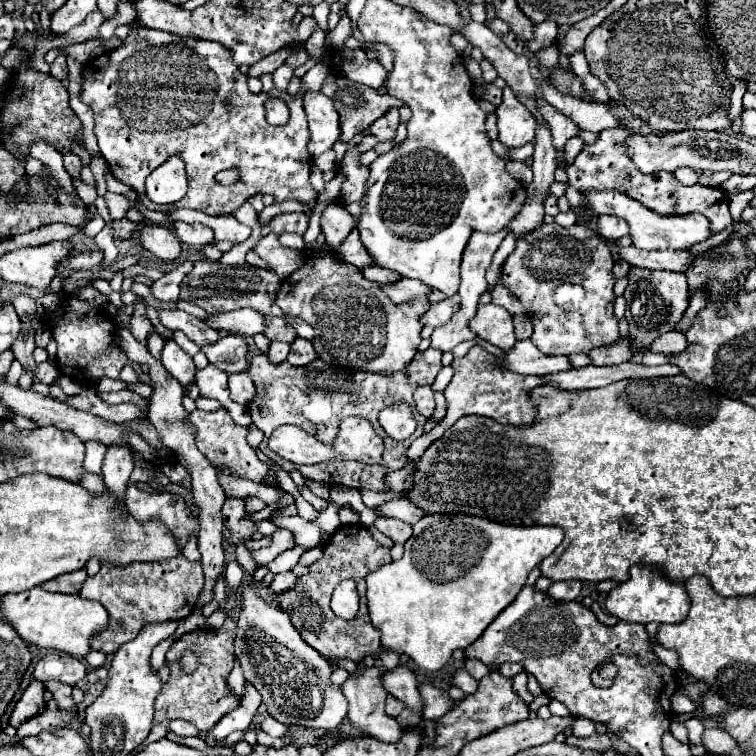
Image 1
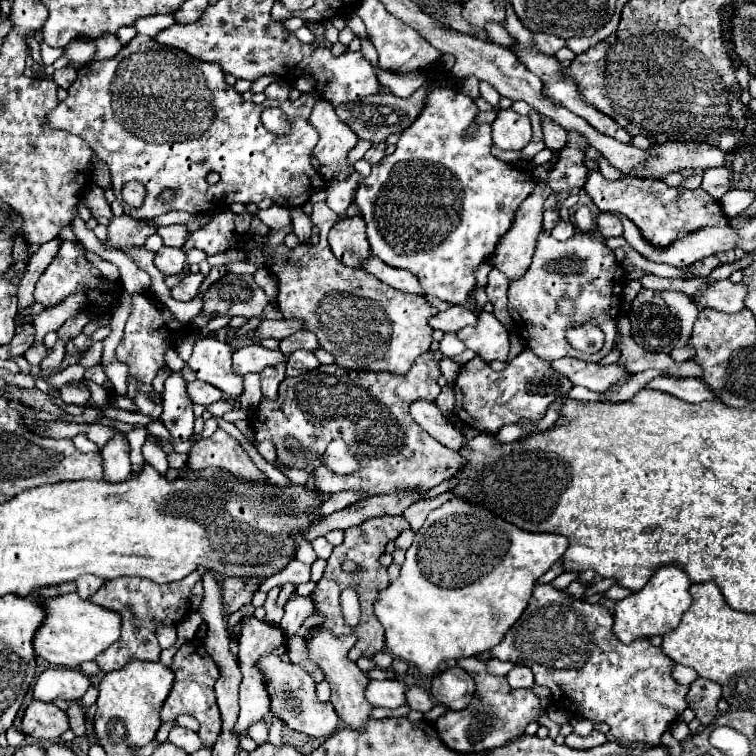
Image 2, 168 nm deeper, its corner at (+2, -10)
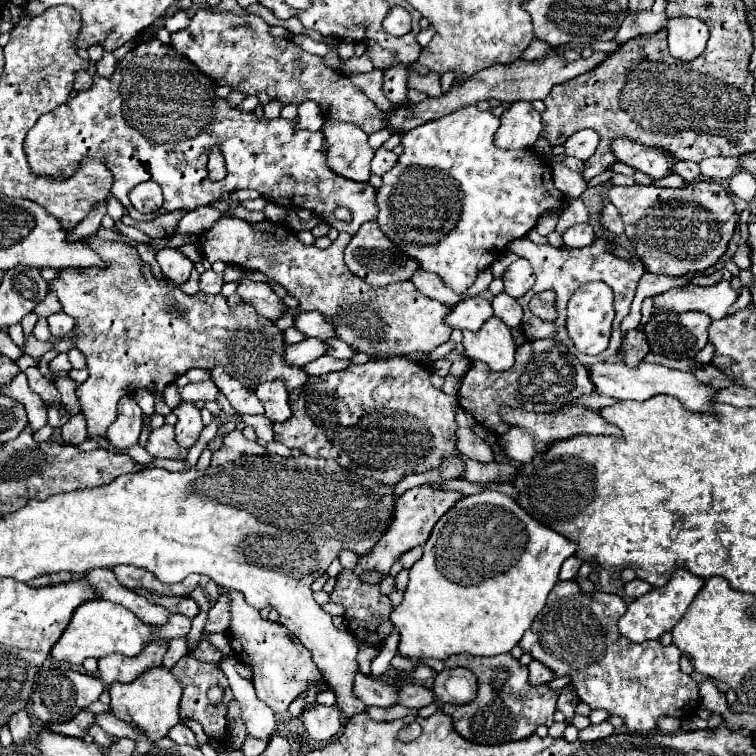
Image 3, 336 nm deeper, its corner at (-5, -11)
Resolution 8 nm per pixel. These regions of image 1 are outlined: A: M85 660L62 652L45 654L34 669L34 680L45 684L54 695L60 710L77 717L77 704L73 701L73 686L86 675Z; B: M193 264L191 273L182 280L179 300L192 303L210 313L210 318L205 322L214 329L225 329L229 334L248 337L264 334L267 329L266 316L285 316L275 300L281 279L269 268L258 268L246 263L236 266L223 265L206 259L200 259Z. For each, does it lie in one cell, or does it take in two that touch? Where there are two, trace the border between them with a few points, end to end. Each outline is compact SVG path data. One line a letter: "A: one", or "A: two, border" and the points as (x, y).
A: two, border (46, 684), (49, 680), (56, 680), (72, 686)
B: two, border (211, 314), (250, 307), (259, 310), (265, 316)

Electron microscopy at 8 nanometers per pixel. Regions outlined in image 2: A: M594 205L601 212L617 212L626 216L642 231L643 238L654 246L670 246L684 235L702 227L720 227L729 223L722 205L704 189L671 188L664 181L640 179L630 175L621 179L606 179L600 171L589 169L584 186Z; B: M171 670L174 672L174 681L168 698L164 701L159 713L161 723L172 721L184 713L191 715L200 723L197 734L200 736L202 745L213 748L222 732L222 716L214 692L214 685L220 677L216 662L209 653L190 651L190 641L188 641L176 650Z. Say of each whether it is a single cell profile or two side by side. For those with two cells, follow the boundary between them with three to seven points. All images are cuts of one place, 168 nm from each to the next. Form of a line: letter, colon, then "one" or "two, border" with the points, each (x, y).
A: one
B: one

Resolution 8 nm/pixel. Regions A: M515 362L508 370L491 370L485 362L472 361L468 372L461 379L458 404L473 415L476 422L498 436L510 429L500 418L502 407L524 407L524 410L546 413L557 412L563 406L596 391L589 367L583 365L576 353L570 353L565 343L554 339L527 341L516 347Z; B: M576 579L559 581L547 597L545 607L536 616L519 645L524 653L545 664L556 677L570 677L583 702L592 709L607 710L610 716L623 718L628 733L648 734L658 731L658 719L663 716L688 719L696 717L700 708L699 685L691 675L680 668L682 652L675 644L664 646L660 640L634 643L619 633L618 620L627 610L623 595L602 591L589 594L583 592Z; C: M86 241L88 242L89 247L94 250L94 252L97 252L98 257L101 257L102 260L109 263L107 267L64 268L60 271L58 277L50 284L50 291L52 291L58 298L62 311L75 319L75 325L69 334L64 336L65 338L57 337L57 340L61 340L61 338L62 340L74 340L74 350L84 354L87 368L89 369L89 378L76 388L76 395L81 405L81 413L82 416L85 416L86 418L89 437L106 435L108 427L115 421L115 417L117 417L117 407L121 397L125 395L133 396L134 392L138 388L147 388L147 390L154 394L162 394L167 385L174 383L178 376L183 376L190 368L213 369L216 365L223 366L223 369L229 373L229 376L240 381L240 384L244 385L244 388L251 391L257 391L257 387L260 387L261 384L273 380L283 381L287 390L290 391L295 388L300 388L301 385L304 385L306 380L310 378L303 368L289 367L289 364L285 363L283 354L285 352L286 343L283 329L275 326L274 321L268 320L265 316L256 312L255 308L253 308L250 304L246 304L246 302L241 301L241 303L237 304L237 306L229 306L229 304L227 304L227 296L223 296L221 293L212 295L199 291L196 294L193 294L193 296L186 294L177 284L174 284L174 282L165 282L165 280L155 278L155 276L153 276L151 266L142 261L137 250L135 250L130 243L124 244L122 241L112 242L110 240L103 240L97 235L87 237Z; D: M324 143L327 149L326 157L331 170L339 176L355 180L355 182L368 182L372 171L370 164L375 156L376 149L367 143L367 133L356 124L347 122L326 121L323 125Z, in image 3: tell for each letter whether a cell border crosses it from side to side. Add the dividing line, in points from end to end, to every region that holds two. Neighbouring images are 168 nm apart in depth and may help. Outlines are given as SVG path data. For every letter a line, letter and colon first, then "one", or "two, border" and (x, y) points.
A: one
B: one
C: one
D: one

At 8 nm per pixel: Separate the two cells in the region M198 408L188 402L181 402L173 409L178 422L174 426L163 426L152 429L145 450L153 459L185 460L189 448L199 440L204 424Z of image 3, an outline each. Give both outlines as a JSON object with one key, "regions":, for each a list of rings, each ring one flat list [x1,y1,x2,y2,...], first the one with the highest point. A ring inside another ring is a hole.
{"regions":[[[181,402,181,405,173,409,173,414,179,419,174,425,176,442,187,451,199,440,199,434,204,427,199,411,196,406,188,402]],[[163,424,163,426,152,429,149,439,145,444,145,450,153,459,185,460,188,456,186,448,181,448,176,442,174,426]]]}

